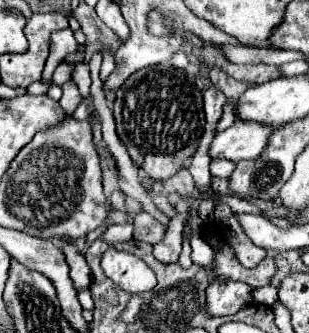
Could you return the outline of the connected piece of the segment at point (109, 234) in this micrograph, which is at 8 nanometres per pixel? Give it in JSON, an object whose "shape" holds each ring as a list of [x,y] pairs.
{"shape":[[[125,222],[125,224],[111,224],[105,232],[103,232],[103,240],[107,244],[117,244],[117,242],[127,242],[133,234],[133,224],[131,222]]]}

